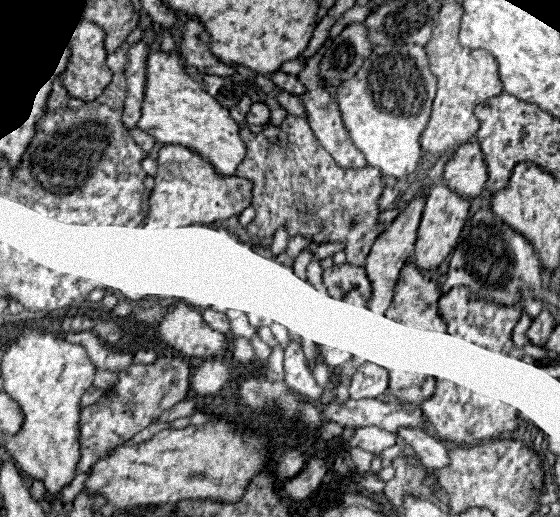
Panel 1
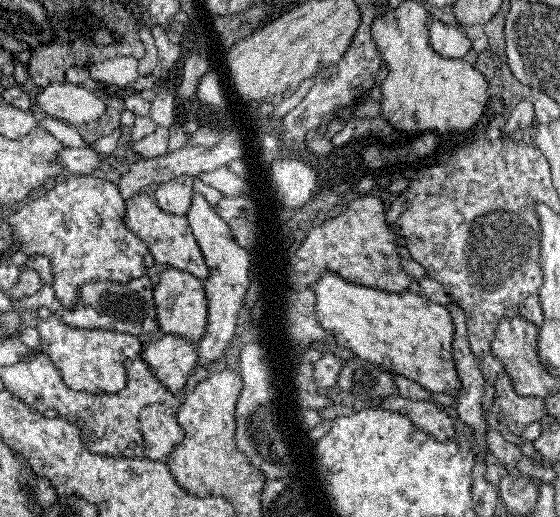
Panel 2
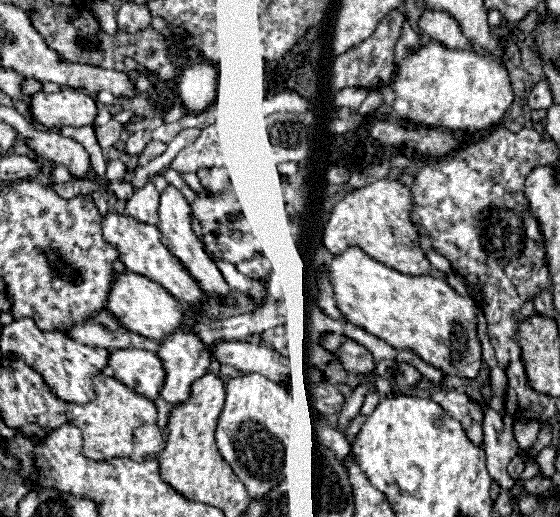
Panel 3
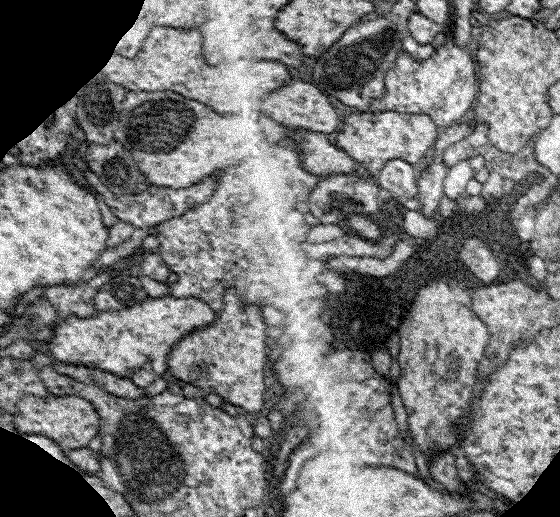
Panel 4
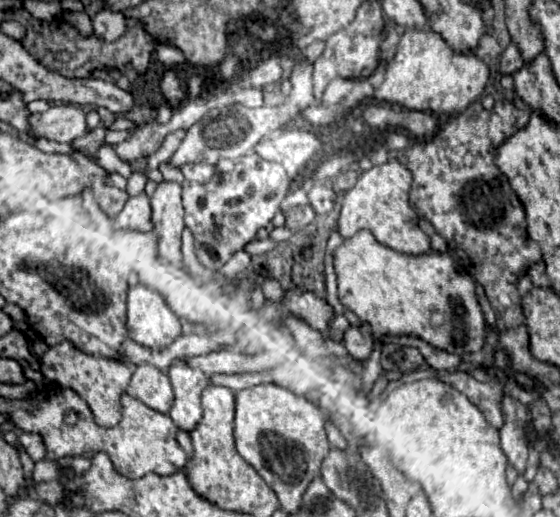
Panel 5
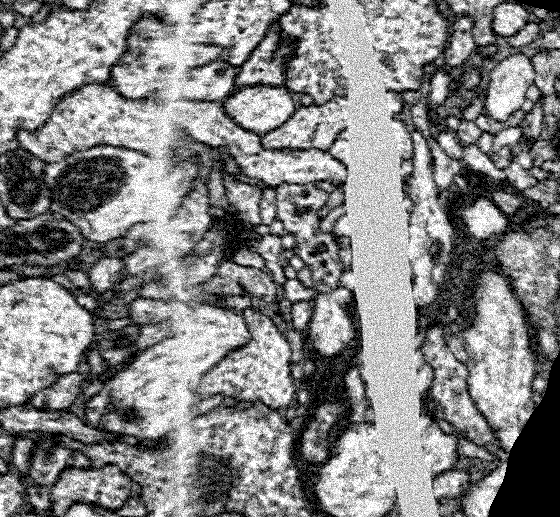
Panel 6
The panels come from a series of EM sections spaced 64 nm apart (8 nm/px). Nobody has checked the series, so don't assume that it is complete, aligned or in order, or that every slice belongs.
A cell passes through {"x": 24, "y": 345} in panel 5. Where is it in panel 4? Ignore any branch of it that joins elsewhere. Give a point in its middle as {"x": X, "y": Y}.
{"x": 422, "y": 30}

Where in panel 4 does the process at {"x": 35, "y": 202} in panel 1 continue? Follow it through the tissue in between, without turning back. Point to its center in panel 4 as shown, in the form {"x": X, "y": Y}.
{"x": 187, "y": 468}

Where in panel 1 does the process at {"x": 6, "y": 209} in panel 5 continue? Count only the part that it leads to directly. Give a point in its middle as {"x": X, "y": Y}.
{"x": 432, "y": 452}

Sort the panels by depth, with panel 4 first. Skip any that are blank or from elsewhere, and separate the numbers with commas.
4, 1, 2, 6, 3, 5

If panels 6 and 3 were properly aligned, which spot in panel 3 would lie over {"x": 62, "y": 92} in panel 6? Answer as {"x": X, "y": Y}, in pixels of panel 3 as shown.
{"x": 174, "y": 501}

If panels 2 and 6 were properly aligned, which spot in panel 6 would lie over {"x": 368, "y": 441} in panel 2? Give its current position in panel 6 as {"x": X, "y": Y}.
{"x": 55, "y": 331}

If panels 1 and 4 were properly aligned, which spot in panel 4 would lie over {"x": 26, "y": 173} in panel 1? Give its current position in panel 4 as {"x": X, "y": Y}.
{"x": 154, "y": 503}

